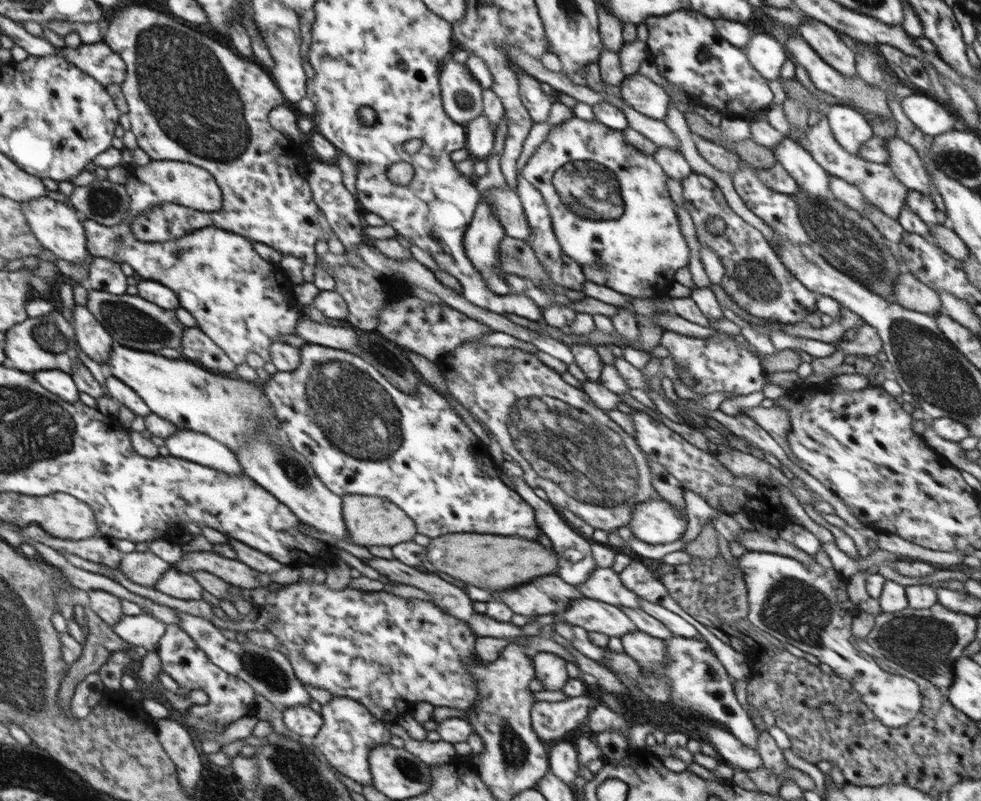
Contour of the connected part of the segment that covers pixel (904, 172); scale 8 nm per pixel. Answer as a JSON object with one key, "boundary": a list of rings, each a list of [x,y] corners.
{"boundary":[[[897,136],[885,139],[885,141],[886,149],[890,153],[886,165],[891,168],[896,178],[909,190],[931,195],[930,177],[928,177],[922,160],[918,157],[917,151]]]}

